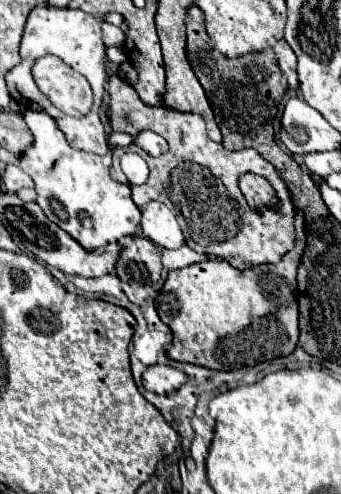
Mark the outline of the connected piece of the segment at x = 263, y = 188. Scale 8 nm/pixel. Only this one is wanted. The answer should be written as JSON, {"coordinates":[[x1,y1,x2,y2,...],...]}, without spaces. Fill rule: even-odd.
{"coordinates":[[241,178,239,184,241,184,241,190,243,190,251,208,275,202,275,192,265,178,261,178,261,180,243,180]]}

